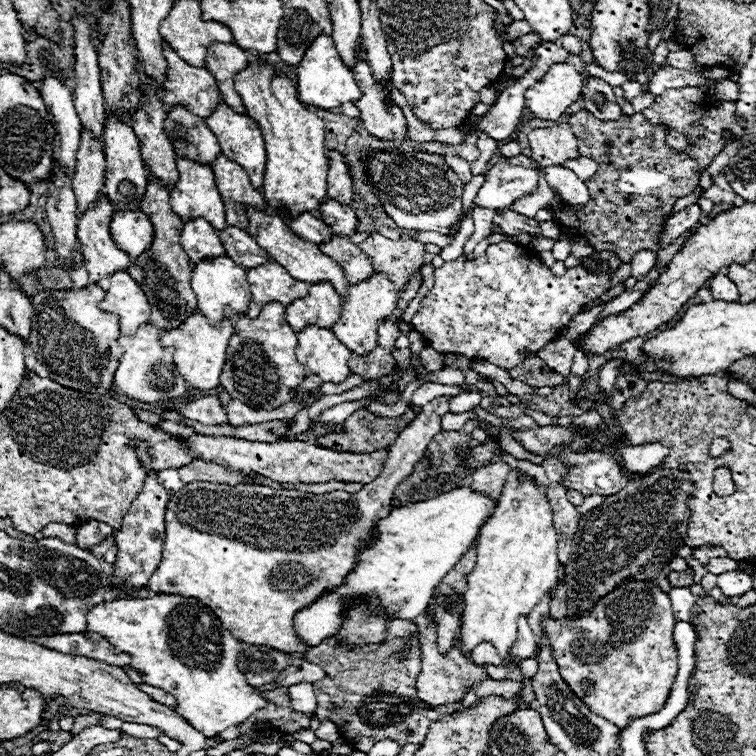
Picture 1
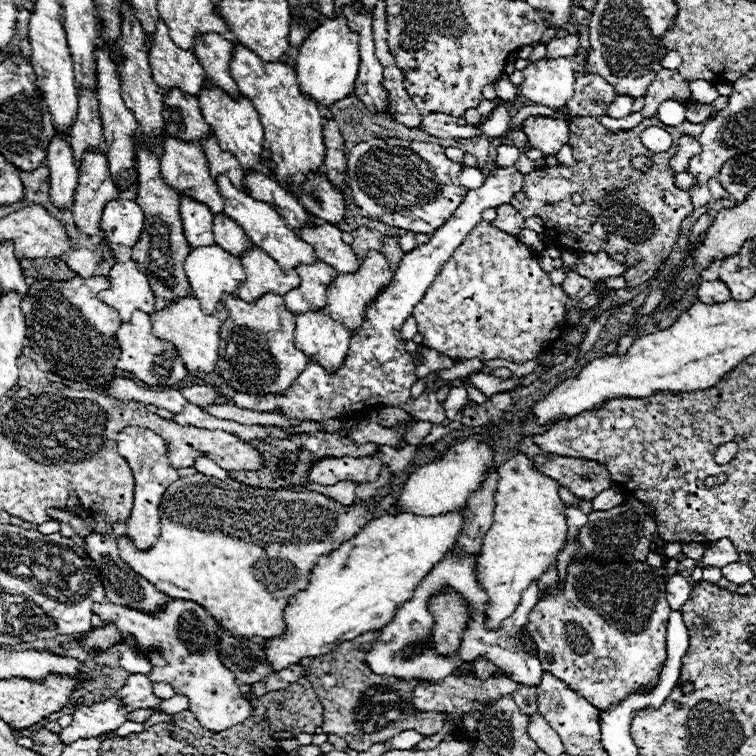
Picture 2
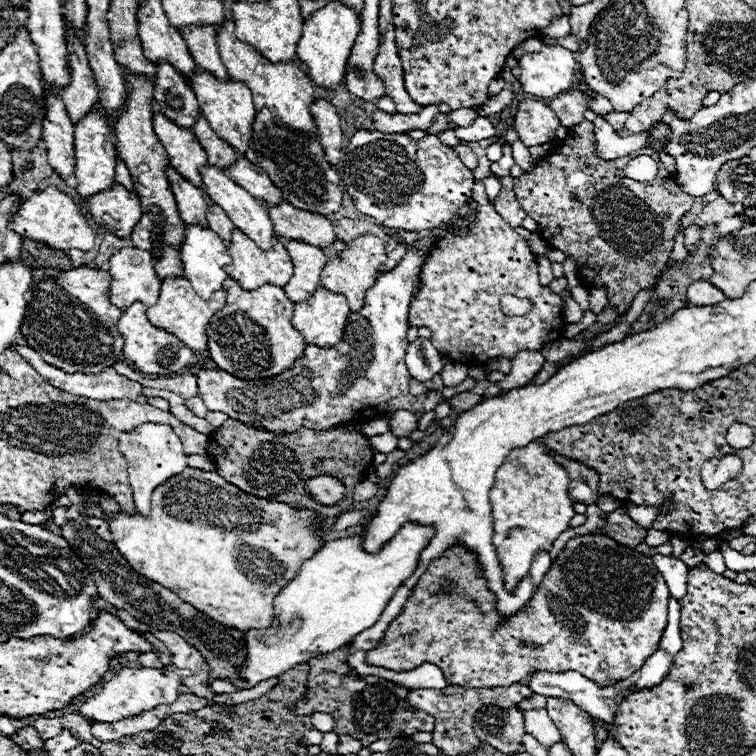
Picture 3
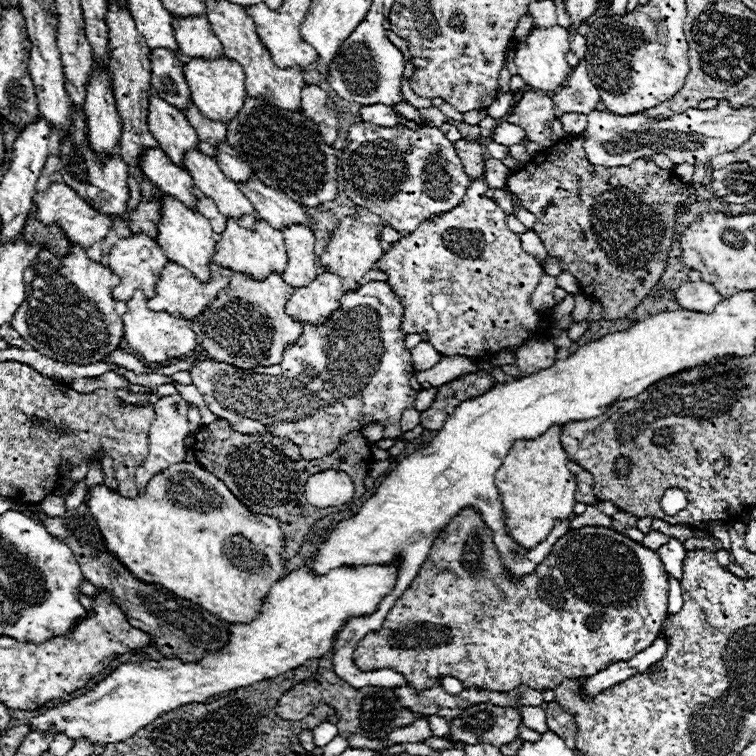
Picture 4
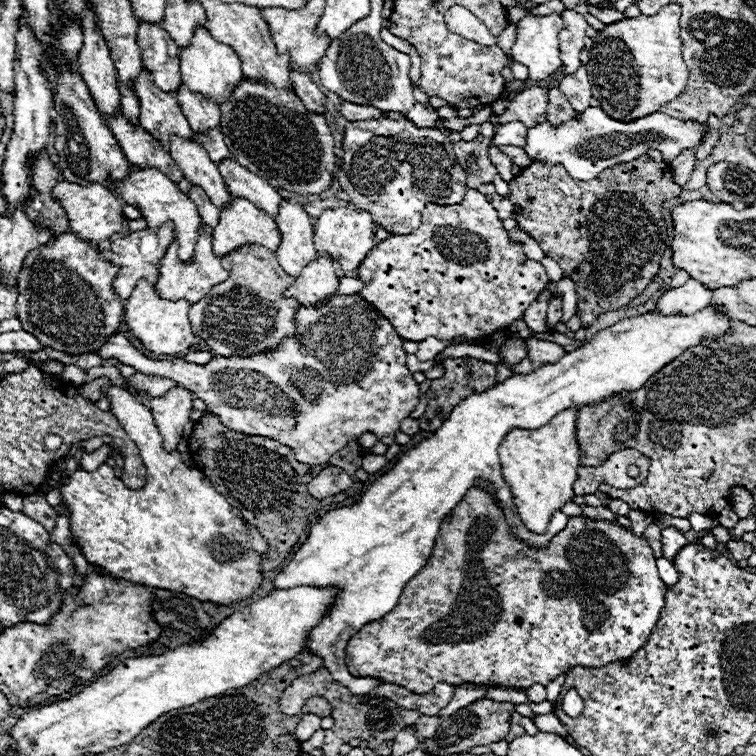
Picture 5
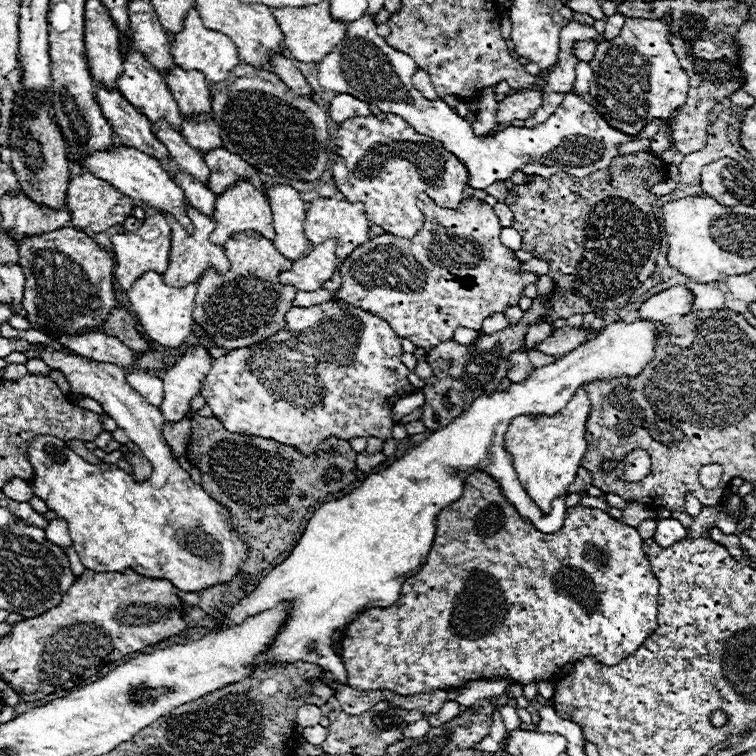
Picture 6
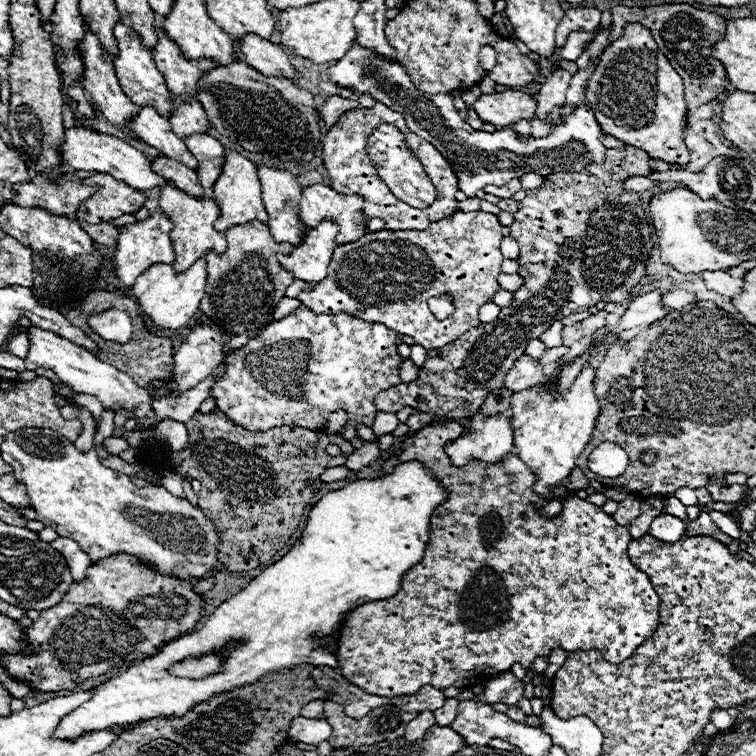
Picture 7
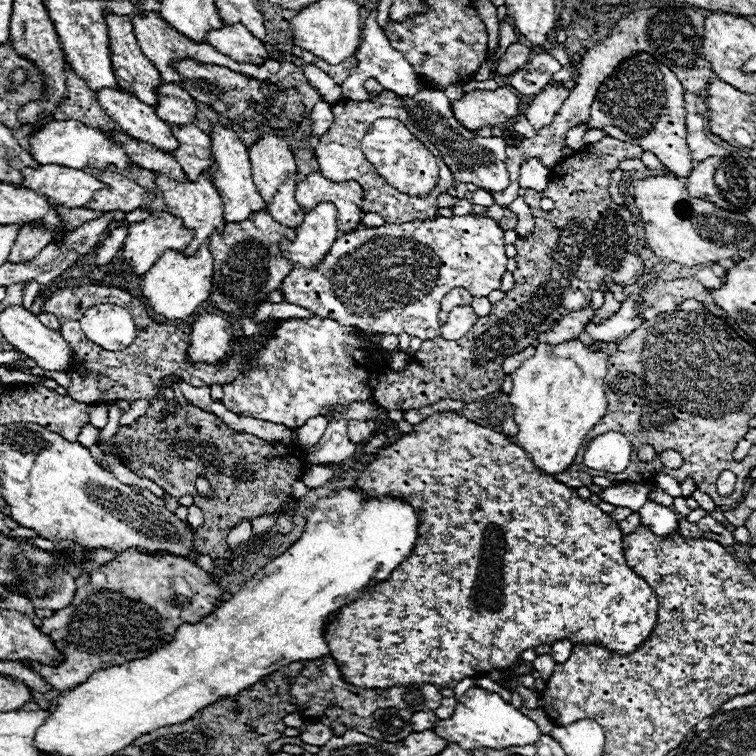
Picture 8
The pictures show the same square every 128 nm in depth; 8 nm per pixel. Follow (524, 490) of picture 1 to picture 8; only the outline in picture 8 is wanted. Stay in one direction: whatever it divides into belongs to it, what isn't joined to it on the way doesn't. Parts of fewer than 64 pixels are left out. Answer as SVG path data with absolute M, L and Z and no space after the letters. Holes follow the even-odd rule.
M580 340L564 342L560 346L538 344L534 358L526 360L514 374L514 388L510 392L510 404L514 406L514 422L518 426L518 446L530 456L538 470L556 476L572 466L576 452L580 450L586 434L600 422L606 414L606 394L604 380L606 376L606 356L600 352L590 352Z

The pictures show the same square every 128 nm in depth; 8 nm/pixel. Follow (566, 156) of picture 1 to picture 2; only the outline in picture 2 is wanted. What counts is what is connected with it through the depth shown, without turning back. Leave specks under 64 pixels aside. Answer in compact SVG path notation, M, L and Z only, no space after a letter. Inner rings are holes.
M532 116L524 122L524 132L530 146L540 150L544 156L558 154L560 148L568 144L568 124L564 120Z

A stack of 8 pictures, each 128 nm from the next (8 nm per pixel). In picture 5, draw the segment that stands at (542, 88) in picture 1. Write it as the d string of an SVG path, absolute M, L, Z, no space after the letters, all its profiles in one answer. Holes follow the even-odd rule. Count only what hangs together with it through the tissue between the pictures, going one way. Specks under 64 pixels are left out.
M560 14L542 18L526 16L520 20L518 36L512 46L512 58L528 68L530 80L546 80L562 68L562 60L558 58L558 32L562 26L564 20Z

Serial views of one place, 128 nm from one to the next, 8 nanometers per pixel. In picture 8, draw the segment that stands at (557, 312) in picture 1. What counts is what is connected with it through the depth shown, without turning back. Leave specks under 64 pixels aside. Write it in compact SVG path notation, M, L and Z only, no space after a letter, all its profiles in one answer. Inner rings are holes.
M378 118L362 138L362 152L368 162L378 170L378 174L404 194L424 194L428 196L438 182L436 158L426 150L426 146L416 140L400 120ZM452 216L410 222L402 226L384 224L378 228L360 228L352 234L342 234L334 240L326 262L318 270L302 270L300 266L292 268L292 274L284 278L282 292L286 302L298 304L322 318L334 318L342 326L358 326L360 330L380 332L380 334L410 334L420 340L444 338L458 340L462 338L478 320L472 306L454 308L444 326L438 324L440 300L452 288L466 288L472 296L488 296L492 290L500 288L500 278L506 272L506 254L504 254L504 230L496 220L488 216Z

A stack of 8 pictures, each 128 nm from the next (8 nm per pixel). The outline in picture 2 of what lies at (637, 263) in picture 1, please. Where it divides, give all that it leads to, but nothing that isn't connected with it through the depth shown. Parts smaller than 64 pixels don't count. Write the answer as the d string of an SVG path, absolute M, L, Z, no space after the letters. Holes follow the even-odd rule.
M582 252L574 256L576 256L576 272L592 282L610 276L622 276L622 272L628 270L628 266L612 260L606 252Z

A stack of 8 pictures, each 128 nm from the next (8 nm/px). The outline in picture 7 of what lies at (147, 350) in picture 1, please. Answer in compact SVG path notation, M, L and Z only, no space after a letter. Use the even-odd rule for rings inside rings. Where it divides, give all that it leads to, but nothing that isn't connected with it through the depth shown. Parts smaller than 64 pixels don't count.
M200 258L190 270L182 274L174 274L172 266L154 264L150 266L132 286L132 296L138 300L140 310L150 316L152 324L158 330L180 330L186 328L192 316L198 312L198 304L204 296L206 288L206 260Z

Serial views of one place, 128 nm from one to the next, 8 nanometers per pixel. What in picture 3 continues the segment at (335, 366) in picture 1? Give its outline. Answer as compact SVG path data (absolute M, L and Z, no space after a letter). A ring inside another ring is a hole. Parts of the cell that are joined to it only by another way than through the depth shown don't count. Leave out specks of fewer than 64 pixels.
M318 288L308 302L294 304L292 326L302 334L306 344L332 348L344 340L344 328L350 310L344 296Z

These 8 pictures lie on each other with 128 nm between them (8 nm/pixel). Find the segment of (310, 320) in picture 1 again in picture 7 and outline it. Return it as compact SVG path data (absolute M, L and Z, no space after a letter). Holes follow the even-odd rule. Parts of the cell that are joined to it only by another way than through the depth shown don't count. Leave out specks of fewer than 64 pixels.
M258 166L262 182L262 198L266 212L270 214L268 226L276 242L290 242L294 248L300 246L304 236L304 224L300 220L300 198L302 188L298 180L286 170Z

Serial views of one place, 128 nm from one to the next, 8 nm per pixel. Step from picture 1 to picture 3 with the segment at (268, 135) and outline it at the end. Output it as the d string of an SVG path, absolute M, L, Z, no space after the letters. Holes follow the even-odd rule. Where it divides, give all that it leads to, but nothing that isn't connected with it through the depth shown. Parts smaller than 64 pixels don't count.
M226 20L218 28L218 46L220 46L222 62L228 68L228 76L236 82L244 82L252 90L256 110L268 108L276 118L276 122L280 122L280 126L286 126L288 130L294 130L294 132L308 132L310 136L316 136L316 124L310 114L310 104L316 98L314 96L316 88L310 82L310 78L294 62L272 64L270 60L266 60L250 44L240 42L236 38L232 20Z

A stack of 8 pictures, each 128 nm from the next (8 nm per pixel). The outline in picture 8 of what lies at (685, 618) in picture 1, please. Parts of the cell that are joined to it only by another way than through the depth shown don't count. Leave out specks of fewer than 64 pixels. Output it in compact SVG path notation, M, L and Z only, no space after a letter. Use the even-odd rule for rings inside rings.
M648 500L638 512L640 512L642 524L648 526L654 534L670 536L670 534L678 532L678 518L680 516L676 516L670 508L660 506L660 504Z

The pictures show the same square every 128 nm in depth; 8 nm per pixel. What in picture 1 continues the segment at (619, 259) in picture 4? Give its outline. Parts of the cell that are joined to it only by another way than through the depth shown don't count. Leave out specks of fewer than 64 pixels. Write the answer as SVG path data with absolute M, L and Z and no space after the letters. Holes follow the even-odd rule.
M732 100L710 106L702 116L706 134L686 152L666 148L662 144L666 136L664 126L648 124L640 112L608 122L596 120L588 110L574 112L568 118L568 124L578 138L580 154L598 162L598 172L586 180L590 194L594 194L594 202L590 202L590 206L570 206L556 194L556 200L548 206L554 222L564 230L576 230L568 232L570 236L586 236L594 250L616 252L624 262L630 262L642 248L658 250L656 240L664 230L666 218L672 216L674 202L698 188L700 172L708 168L716 154L728 144L722 132L744 132L744 122L742 118L736 118L734 112L736 102Z

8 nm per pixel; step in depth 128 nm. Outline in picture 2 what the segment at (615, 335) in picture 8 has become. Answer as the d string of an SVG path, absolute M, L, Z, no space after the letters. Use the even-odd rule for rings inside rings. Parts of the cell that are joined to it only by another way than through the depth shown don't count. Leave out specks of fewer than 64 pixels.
M704 280L698 286L698 298L704 304L718 304L718 302L728 302L732 298L732 294L722 280L712 280L712 282Z

